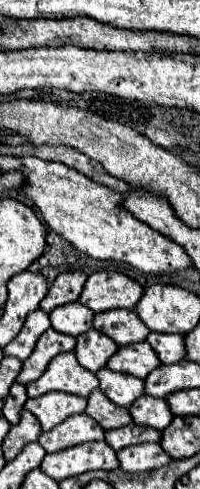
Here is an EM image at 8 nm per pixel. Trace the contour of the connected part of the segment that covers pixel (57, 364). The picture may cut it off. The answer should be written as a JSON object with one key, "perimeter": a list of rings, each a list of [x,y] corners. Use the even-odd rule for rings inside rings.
{"perimeter":[[[61,353],[49,363],[47,371],[37,381],[27,385],[27,395],[39,397],[49,391],[65,391],[87,397],[97,385],[97,377],[77,363],[75,353]]]}

